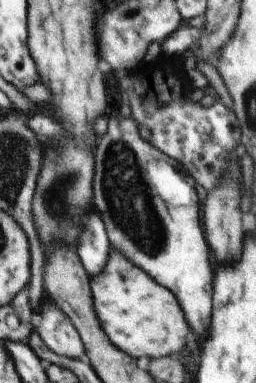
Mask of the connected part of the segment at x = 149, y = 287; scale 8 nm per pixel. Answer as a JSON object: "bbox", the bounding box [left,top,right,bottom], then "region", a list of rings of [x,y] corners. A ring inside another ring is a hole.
{"bbox":[89,245,190,359],"region":[[[110,245],[108,254],[110,256],[106,260],[104,270],[98,276],[89,278],[94,310],[96,310],[98,322],[100,322],[102,330],[104,330],[104,334],[108,336],[108,340],[116,348],[120,348],[124,354],[128,354],[128,356],[135,359],[140,358],[140,356],[155,359],[180,352],[184,348],[184,344],[186,344],[186,336],[188,336],[190,326],[188,326],[188,322],[184,318],[184,312],[182,312],[176,296],[168,288],[164,288],[151,276],[148,276],[130,258],[126,258],[120,250],[114,250]]]}

